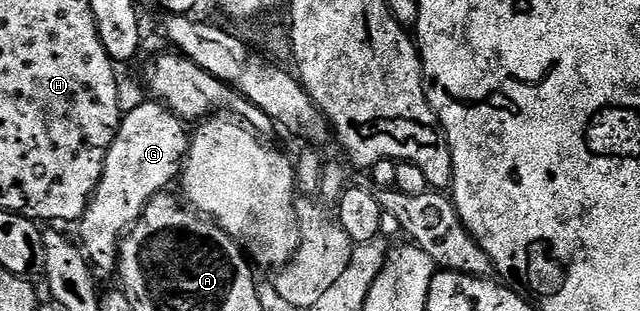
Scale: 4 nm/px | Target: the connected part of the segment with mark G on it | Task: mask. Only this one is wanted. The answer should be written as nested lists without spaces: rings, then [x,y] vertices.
[[[150,103],[133,109],[128,116],[126,113],[120,119],[119,132],[107,151],[103,176],[91,196],[91,205],[77,224],[81,247],[87,253],[88,260],[100,273],[116,271],[119,245],[123,243],[124,236],[138,224],[149,201],[164,190],[170,189],[167,187],[174,180],[176,183],[181,165],[187,159],[188,125],[166,104]]]

